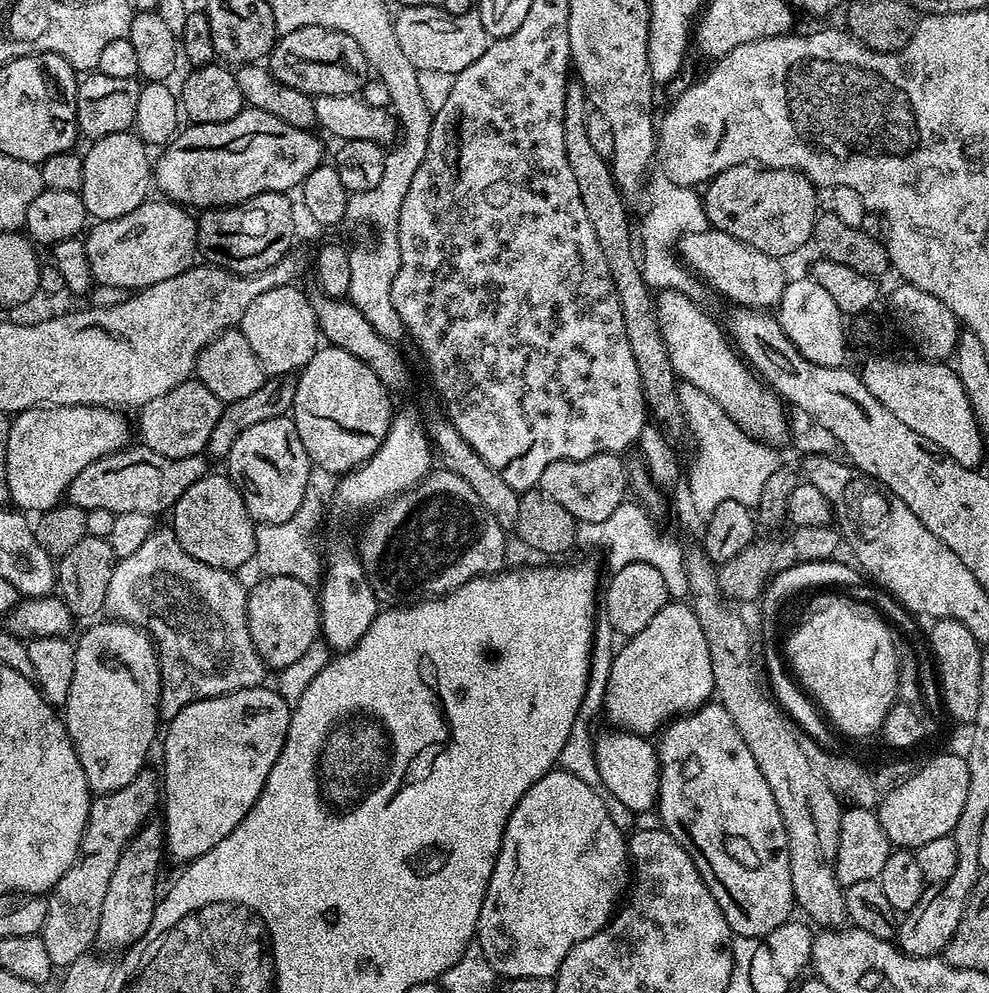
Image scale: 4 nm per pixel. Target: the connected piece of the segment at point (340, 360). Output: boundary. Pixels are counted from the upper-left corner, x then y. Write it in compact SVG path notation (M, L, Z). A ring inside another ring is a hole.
M321 346L296 376L296 393L290 413L298 438L302 438L302 446L306 446L306 454L313 465L319 471L321 468L324 472L343 474L365 464L374 450L385 444L384 439L392 425L394 407L388 396L391 396L390 389L378 378L378 374L374 374L374 370L370 370L370 366L366 366L366 362L354 358L354 354L346 354L346 350L341 348Z

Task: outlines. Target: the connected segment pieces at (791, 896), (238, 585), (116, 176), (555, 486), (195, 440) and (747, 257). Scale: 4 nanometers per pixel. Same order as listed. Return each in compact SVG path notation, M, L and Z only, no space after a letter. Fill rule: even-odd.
M709 702L695 712L673 719L659 733L658 755L659 823L698 866L698 874L702 874L702 882L714 894L714 902L718 902L718 910L722 910L733 937L763 938L793 919L796 895L790 882L790 850L784 819L770 785L762 778L762 770L758 770L758 762L754 762L754 754L750 754L750 746L738 734L738 726L734 726L734 718L730 718L724 705Z
M157 526L150 534L150 538L146 538L146 542L142 542L142 546L138 550L134 550L134 554L119 557L116 561L114 574L110 574L110 590L106 590L103 611L111 619L120 620L124 624L133 624L134 627L142 629L155 644L160 658L160 715L165 721L173 720L183 708L190 706L196 700L207 700L209 696L224 696L228 692L236 692L240 688L259 688L265 683L266 665L264 659L258 654L248 629L248 588L236 576L239 575L233 574L227 568L206 566L206 562L198 562L194 558L190 558L190 554L186 554L186 550L182 550L182 546L176 540L176 535L168 526Z
M135 131L106 134L101 140L93 140L83 153L82 186L80 197L89 217L99 222L110 218L122 218L130 210L138 210L149 199L154 188L154 164L148 160L149 145L145 144Z
M615 452L594 454L585 460L555 460L542 470L539 491L545 492L558 506L566 506L572 517L580 524L602 522L610 518L620 504L625 503L630 492L630 472Z
M195 378L183 380L174 390L154 398L139 409L140 436L143 447L154 450L154 454L166 454L166 458L190 458L199 456L208 447L210 434L218 423L222 402L206 386Z
M709 226L701 233L686 233L678 243L679 259L705 285L708 284L720 296L733 300L733 305L753 310L772 310L782 298L782 290L789 282L784 276L784 268L777 257L762 254L762 250L754 250L749 244L738 242L738 238L730 238L730 234L720 232Z

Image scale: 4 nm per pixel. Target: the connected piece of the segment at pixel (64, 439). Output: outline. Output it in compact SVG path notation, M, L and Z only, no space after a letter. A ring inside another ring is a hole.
M41 406L15 413L6 442L9 501L28 514L39 514L61 503L78 470L86 470L90 462L125 447L128 424L124 416L120 410L86 406Z

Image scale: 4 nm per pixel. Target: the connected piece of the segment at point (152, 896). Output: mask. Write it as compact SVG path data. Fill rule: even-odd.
M149 822L140 827L140 832L122 850L110 886L106 886L106 898L102 901L102 914L98 918L96 944L104 948L127 949L150 930L150 922L156 913L156 879L160 876L160 858L166 854L164 826L160 822Z

